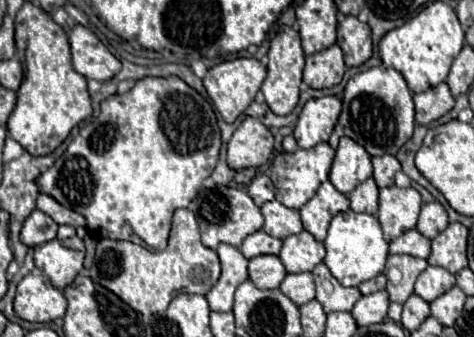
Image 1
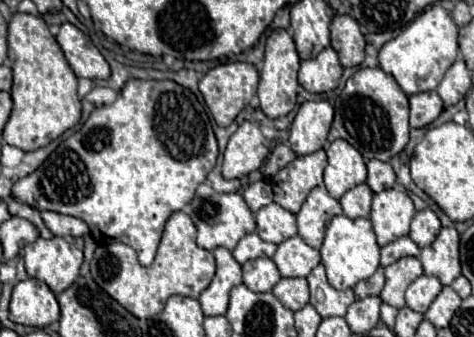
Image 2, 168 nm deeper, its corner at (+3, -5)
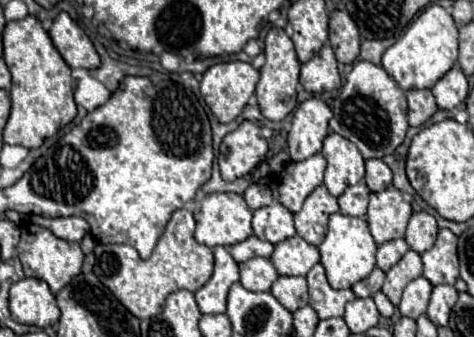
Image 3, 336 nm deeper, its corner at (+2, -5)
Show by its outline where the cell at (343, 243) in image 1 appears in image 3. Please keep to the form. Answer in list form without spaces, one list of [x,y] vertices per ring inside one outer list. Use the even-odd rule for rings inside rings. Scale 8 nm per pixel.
[[[334,213],[328,217],[328,233],[326,239],[318,245],[320,263],[326,269],[328,283],[334,289],[346,289],[354,283],[366,279],[370,271],[376,267],[376,243],[370,235],[368,223],[362,217],[346,217],[342,213]]]

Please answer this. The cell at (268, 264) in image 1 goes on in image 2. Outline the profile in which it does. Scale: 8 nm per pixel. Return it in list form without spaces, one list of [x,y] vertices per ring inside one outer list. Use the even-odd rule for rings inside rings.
[[[261,257],[261,259],[251,259],[243,265],[243,283],[257,293],[271,291],[281,279],[281,273],[273,259]]]

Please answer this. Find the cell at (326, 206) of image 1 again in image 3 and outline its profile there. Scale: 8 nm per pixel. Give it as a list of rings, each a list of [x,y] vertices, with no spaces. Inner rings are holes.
[[[324,185],[316,187],[304,201],[304,207],[294,215],[296,233],[310,245],[320,245],[326,237],[328,217],[338,211],[336,197]]]

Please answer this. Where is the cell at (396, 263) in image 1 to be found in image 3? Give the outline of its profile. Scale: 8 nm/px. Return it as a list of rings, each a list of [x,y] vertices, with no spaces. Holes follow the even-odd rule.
[[[408,251],[390,271],[386,271],[386,281],[382,285],[382,293],[394,303],[400,303],[404,287],[422,275],[422,261],[416,251]]]

